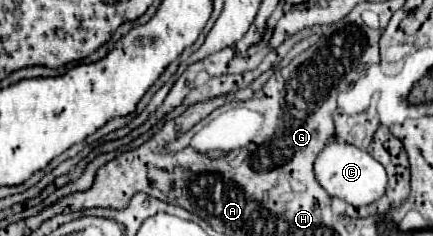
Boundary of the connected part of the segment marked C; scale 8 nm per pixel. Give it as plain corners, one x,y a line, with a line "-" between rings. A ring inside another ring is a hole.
337,141
329,143
317,155
315,177
331,197
345,199
351,205
369,205
377,201
387,187
387,173
377,159
373,159
367,151
361,151
349,143
337,143

